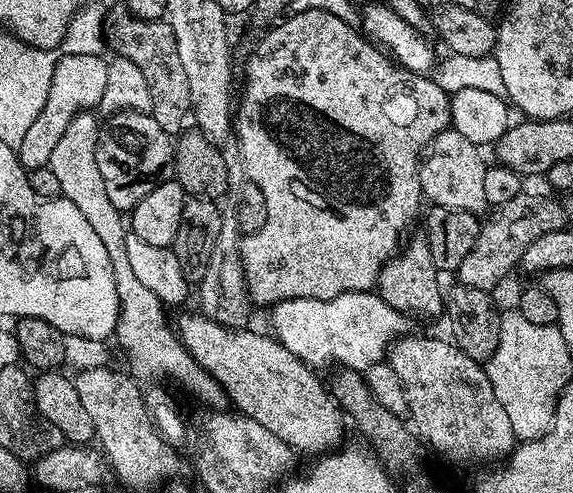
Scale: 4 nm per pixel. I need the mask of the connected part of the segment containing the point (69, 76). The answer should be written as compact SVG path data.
M63 53L56 61L52 80L49 82L48 99L44 108L28 128L16 148L18 158L27 171L49 165L52 151L57 141L64 136L68 124L77 114L95 109L103 98L104 87L107 83L107 68L109 63L99 54L67 54Z

